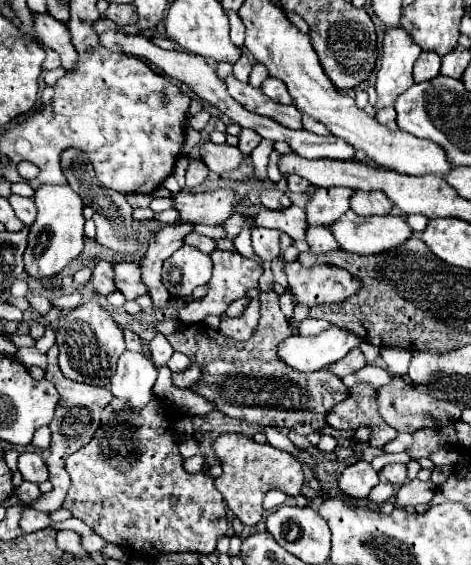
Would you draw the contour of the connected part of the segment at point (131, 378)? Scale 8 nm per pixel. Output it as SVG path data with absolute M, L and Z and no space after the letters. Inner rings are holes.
M126 351L116 365L116 373L110 379L110 391L114 397L126 401L132 411L140 411L152 399L152 385L158 373L146 355Z

